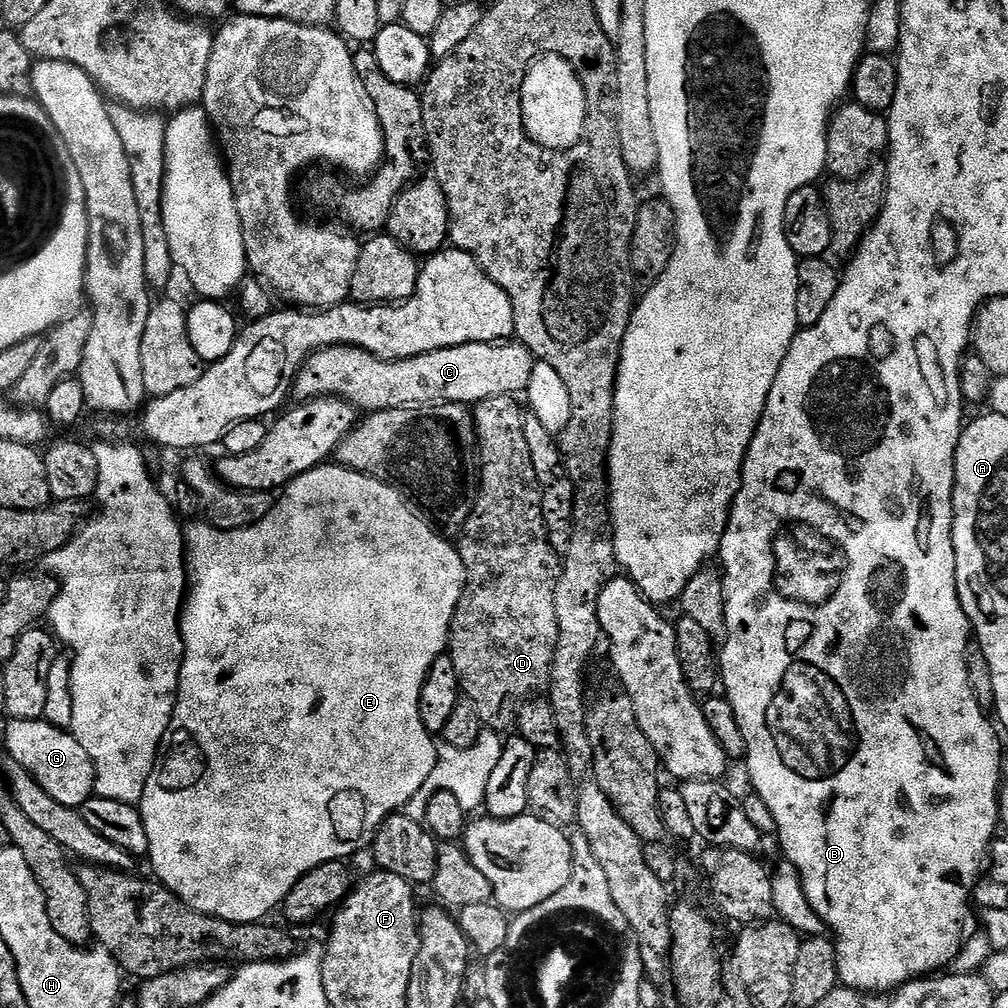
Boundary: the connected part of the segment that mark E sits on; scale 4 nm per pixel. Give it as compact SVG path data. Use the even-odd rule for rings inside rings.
M325 462L318 468L311 468L306 474L294 478L288 483L288 487L279 493L278 499L273 503L270 514L262 518L257 524L251 524L248 528L235 528L232 532L217 531L216 536L208 536L205 540L189 539L186 544L186 567L188 569L188 587L184 598L184 607L180 613L180 633L184 639L184 661L180 671L180 689L176 695L176 705L168 732L164 741L160 744L160 755L156 757L156 765L146 782L146 792L142 794L139 802L140 817L146 826L146 838L148 839L147 859L152 860L152 868L155 879L169 888L171 892L186 906L198 910L202 914L210 914L214 918L222 918L226 922L235 924L254 924L263 921L272 911L279 909L284 903L286 894L298 882L298 878L305 876L310 870L322 866L322 862L334 862L335 860L347 861L348 856L360 852L369 847L376 839L376 832L382 826L382 822L388 816L399 813L410 798L422 789L431 771L436 766L437 741L433 733L426 730L426 726L420 717L420 695L426 674L430 666L434 666L434 658L445 655L450 644L452 634L452 619L458 610L458 602L464 593L464 586L468 582L468 572L460 557L460 549L455 543L443 540L426 521L412 513L413 505L399 491L396 492L391 483L379 480L373 476L367 476L365 472L356 472L352 468L343 468L335 462Z

